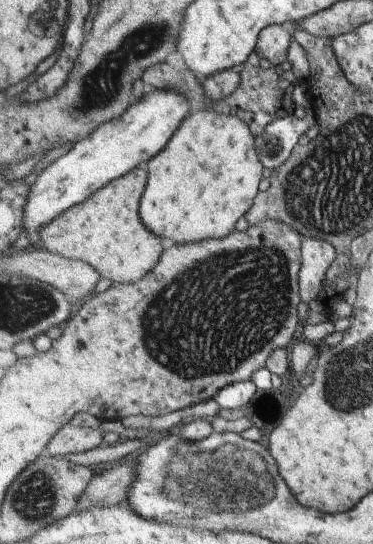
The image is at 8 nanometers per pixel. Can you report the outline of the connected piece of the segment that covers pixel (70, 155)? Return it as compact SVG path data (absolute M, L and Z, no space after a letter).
M158 89L144 95L120 117L103 123L87 138L78 141L70 151L50 164L33 181L28 203L25 205L24 225L30 247L41 247L39 231L67 209L82 203L115 179L150 163L166 147L168 139L180 129L190 114L188 97L172 89Z

